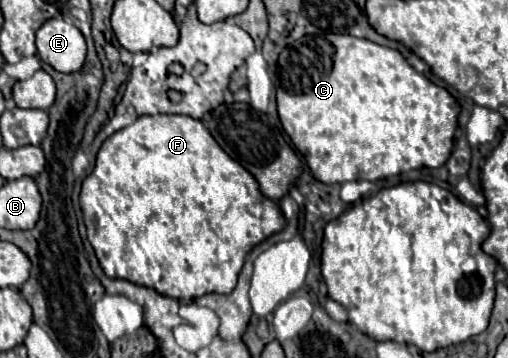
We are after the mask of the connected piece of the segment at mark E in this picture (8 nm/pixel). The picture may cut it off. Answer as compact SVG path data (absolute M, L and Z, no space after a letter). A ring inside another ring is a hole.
M63 18L47 20L37 32L37 56L57 72L71 74L83 68L87 54L83 34Z

